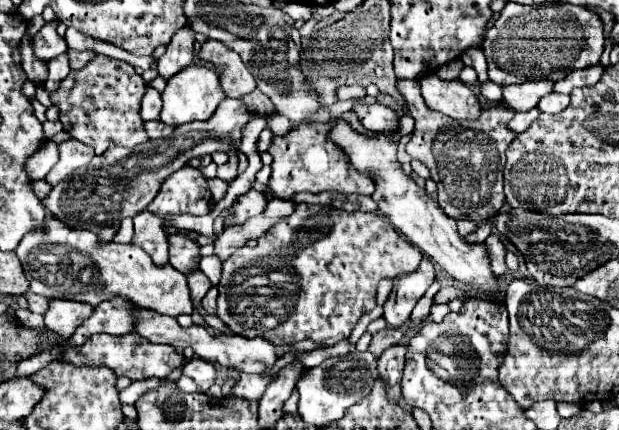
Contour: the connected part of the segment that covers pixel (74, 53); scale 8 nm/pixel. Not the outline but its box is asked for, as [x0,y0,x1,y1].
[66,49,100,71]

